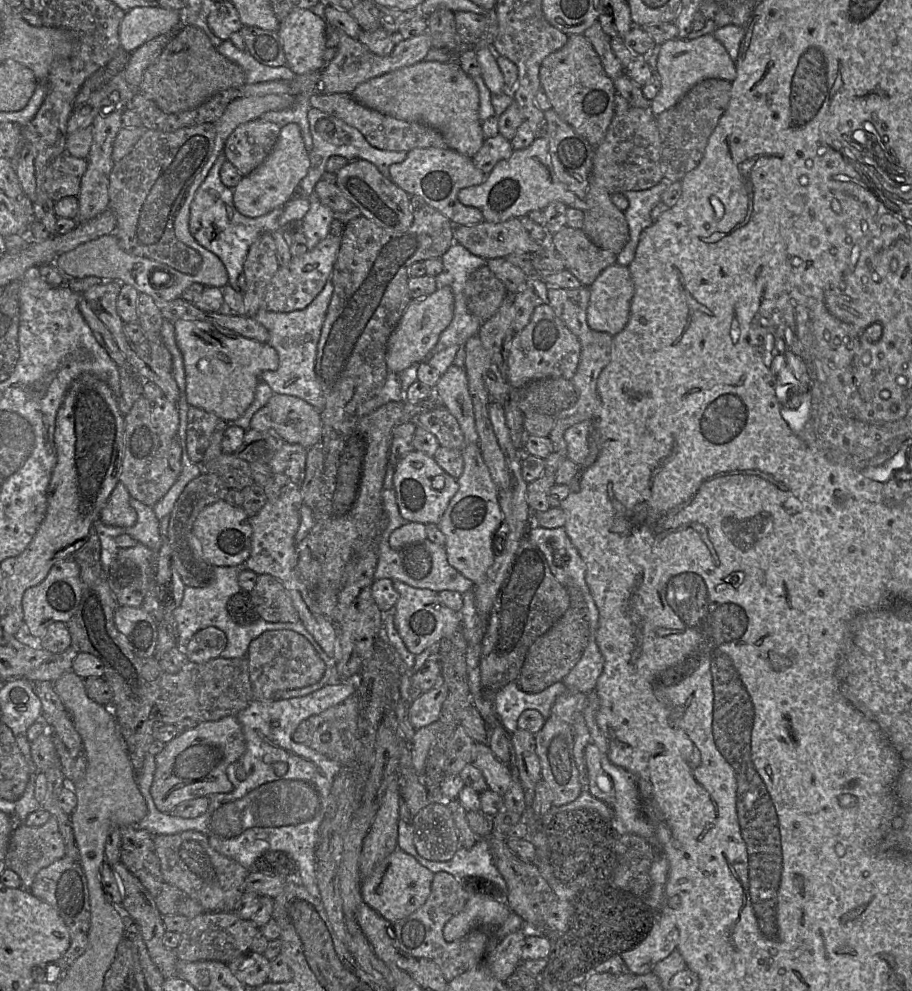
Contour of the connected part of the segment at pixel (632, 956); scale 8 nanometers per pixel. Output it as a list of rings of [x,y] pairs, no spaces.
[[[659,913],[648,936],[636,948],[622,953],[620,957],[632,974],[648,974],[659,961],[677,948],[678,940],[679,932],[673,920],[669,916]]]

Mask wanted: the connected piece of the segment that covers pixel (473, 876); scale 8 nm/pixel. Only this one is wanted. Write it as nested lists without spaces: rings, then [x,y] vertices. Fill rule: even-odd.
[[[479,838],[470,849],[460,846],[448,861],[431,861],[421,855],[416,860],[435,874],[447,872],[461,881],[474,881],[475,885],[471,886],[475,891],[492,885],[495,889],[493,896],[505,900],[507,883],[494,864],[487,838]]]

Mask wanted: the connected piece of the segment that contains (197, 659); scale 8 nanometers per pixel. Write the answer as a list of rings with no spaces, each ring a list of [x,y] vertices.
[[[208,627],[195,633],[183,651],[189,662],[202,664],[219,658],[226,644],[227,638],[223,631]]]

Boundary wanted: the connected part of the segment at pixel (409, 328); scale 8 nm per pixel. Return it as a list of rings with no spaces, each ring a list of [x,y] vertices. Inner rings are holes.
[[[451,287],[437,288],[431,295],[412,299],[387,343],[386,365],[389,371],[401,373],[430,356],[441,333],[449,326],[454,312],[454,295]]]

